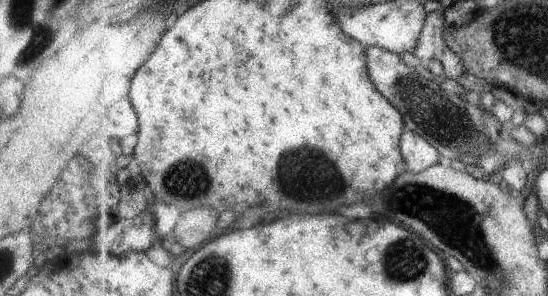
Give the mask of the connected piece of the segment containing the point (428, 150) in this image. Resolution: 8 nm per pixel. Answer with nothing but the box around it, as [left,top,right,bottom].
[401,130,444,173]

